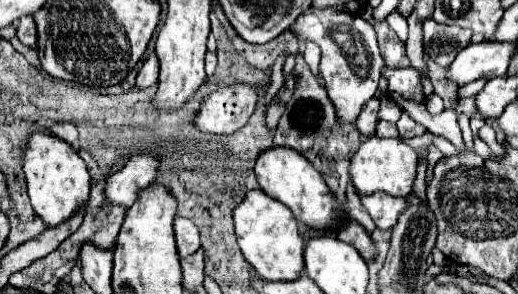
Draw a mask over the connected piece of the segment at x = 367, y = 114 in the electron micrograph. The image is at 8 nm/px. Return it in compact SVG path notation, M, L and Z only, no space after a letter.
M374 98L374 100L366 102L366 108L362 108L358 120L354 122L356 130L360 134L364 134L364 136L372 136L374 134L376 124L378 124L378 116L376 116L378 114L378 106L380 106L380 102L378 102L378 98Z

